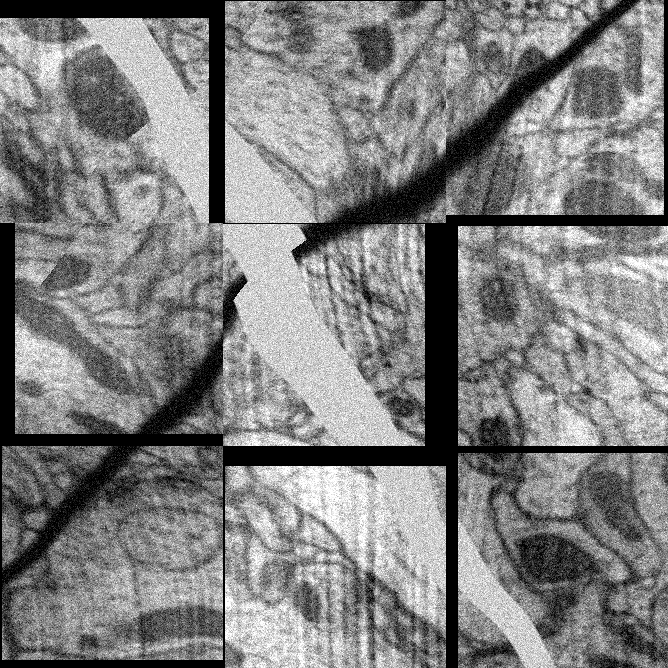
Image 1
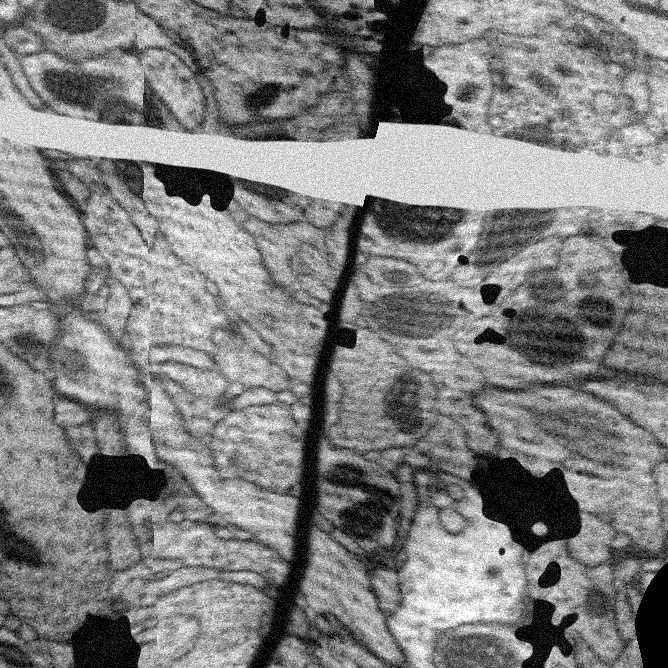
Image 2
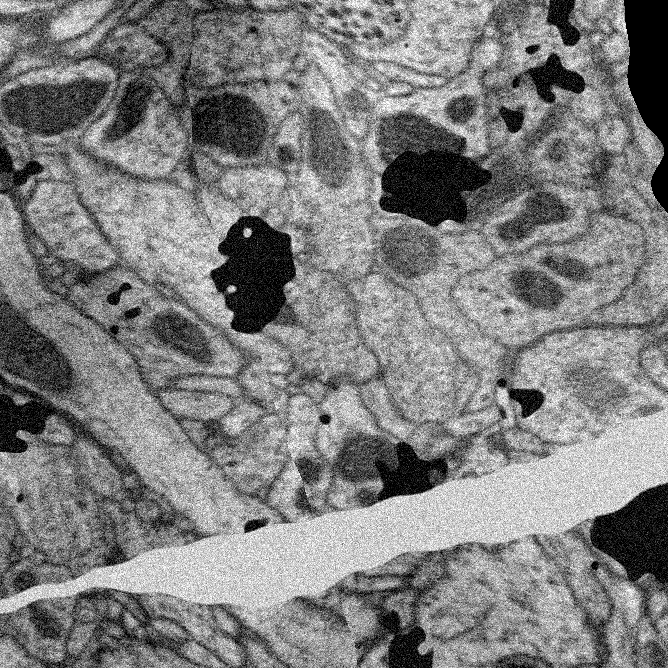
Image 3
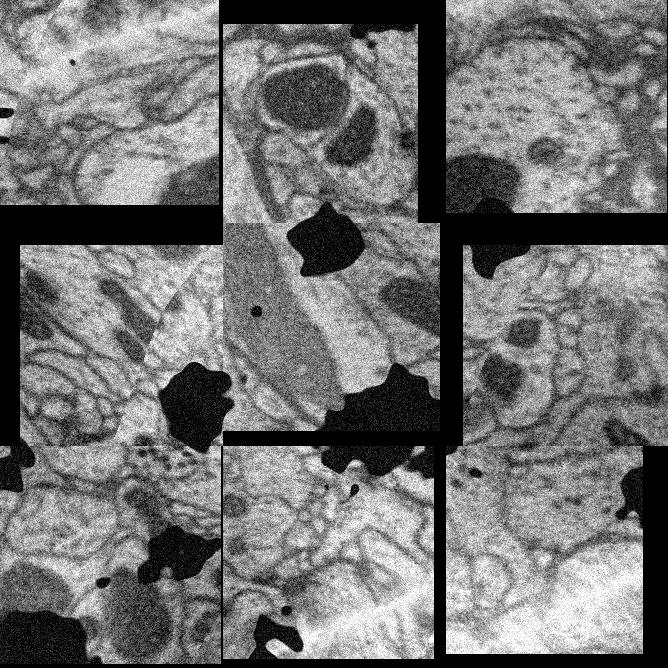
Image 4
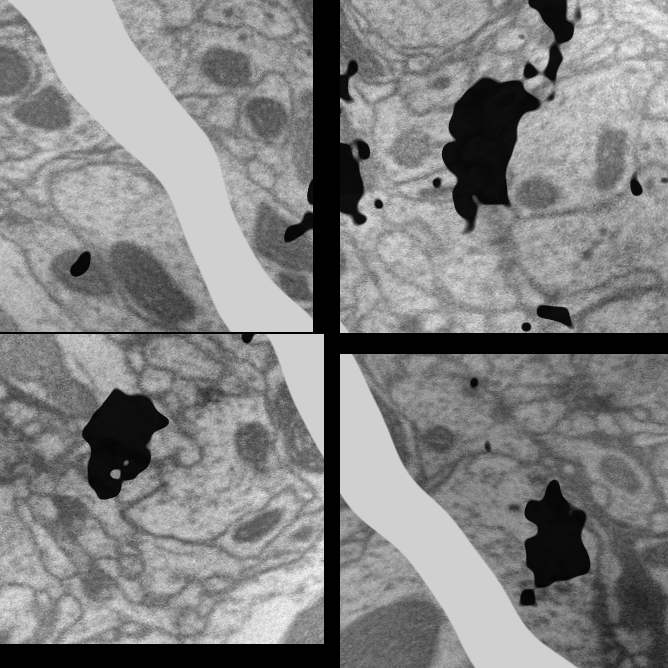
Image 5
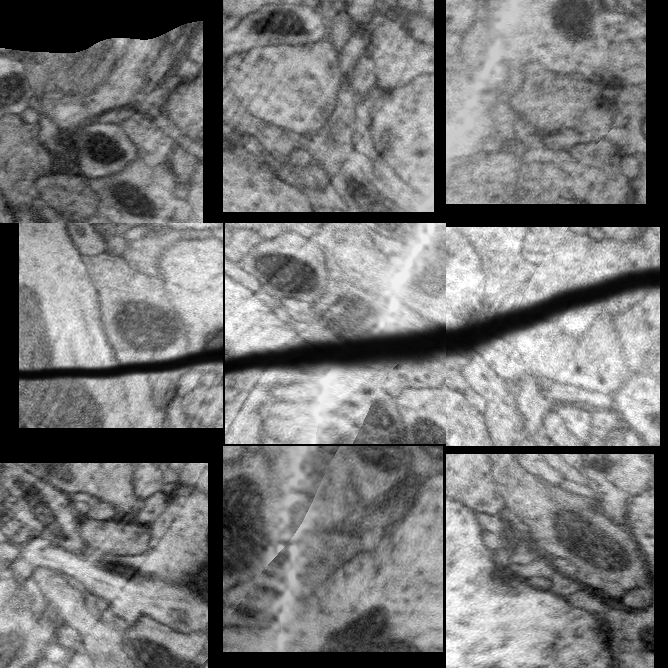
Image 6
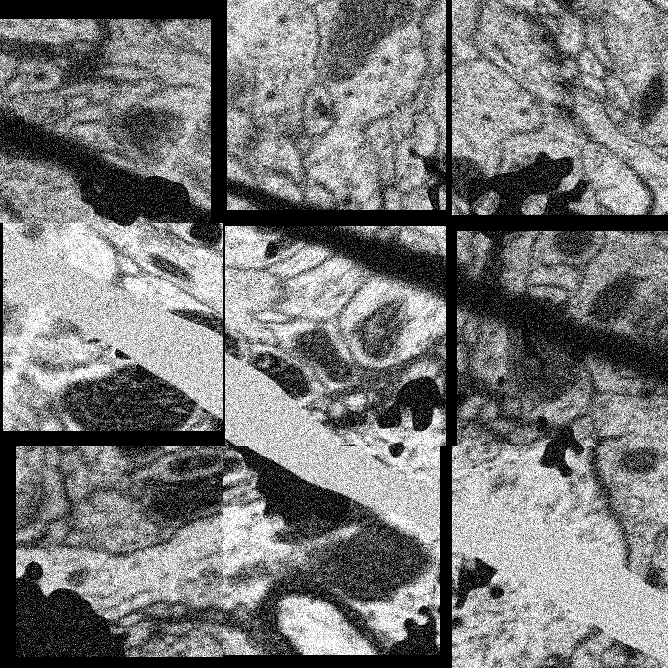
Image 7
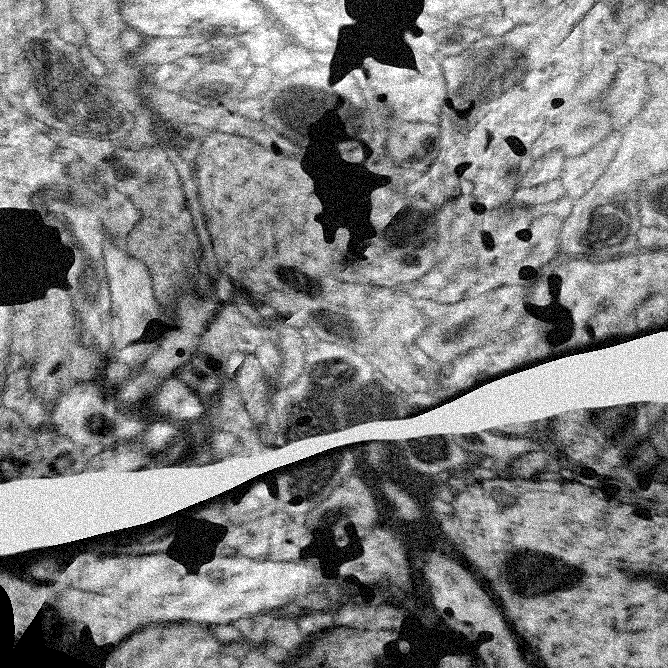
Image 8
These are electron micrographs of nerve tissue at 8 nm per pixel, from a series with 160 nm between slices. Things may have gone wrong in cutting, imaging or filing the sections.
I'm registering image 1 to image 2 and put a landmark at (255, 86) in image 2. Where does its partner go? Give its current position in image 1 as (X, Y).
(357, 6)

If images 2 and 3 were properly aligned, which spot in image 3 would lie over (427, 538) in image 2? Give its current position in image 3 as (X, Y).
(487, 569)

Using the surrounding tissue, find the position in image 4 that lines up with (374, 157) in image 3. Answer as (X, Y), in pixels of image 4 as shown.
(198, 602)

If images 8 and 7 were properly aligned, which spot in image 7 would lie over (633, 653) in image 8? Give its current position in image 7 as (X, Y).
(481, 646)

